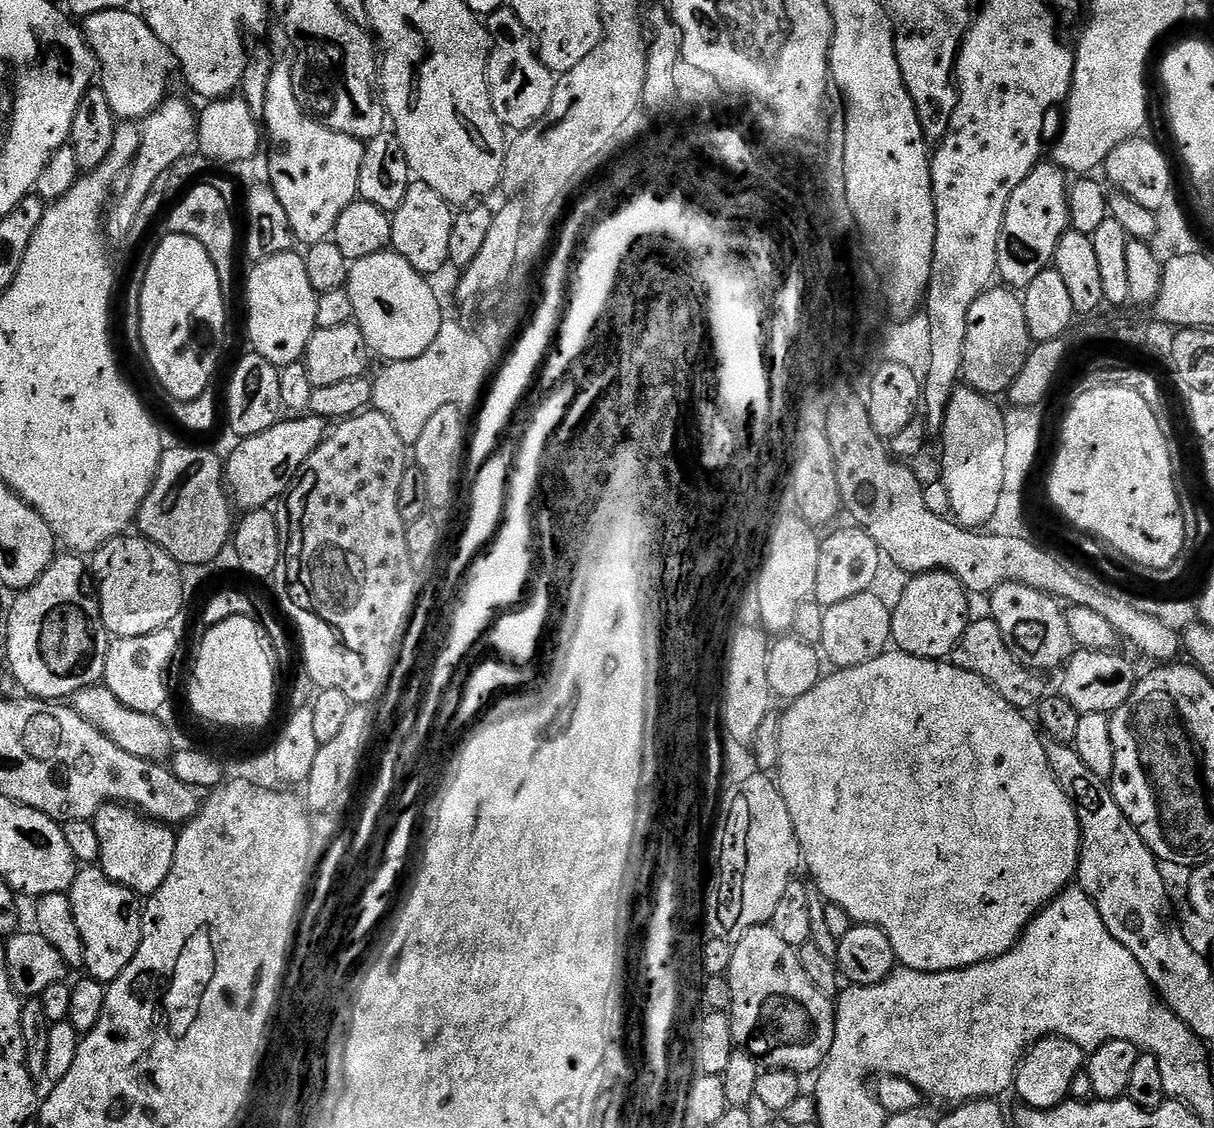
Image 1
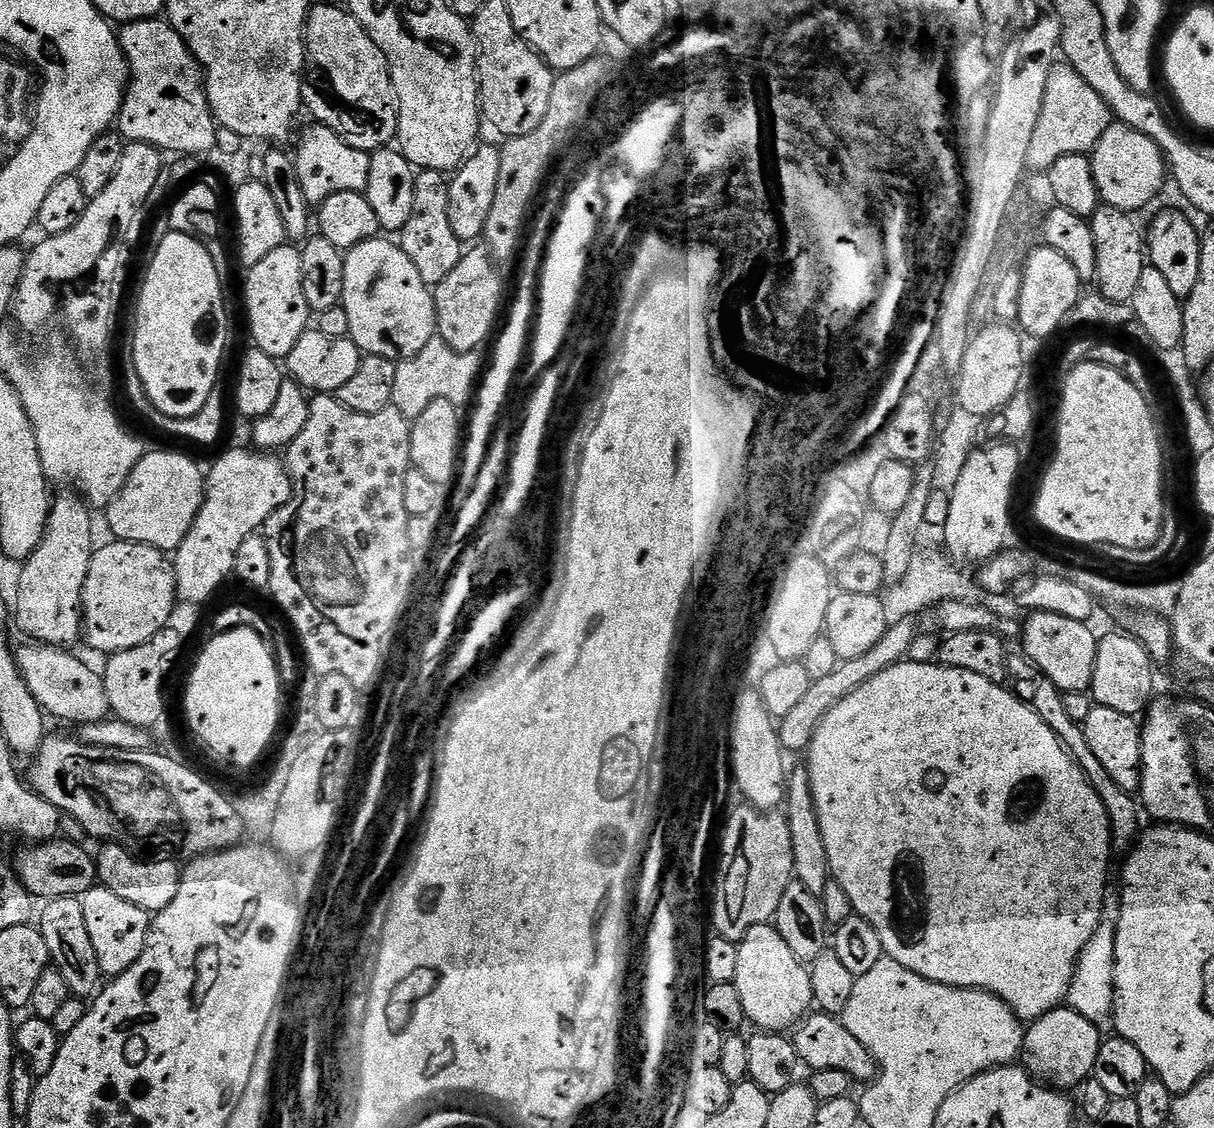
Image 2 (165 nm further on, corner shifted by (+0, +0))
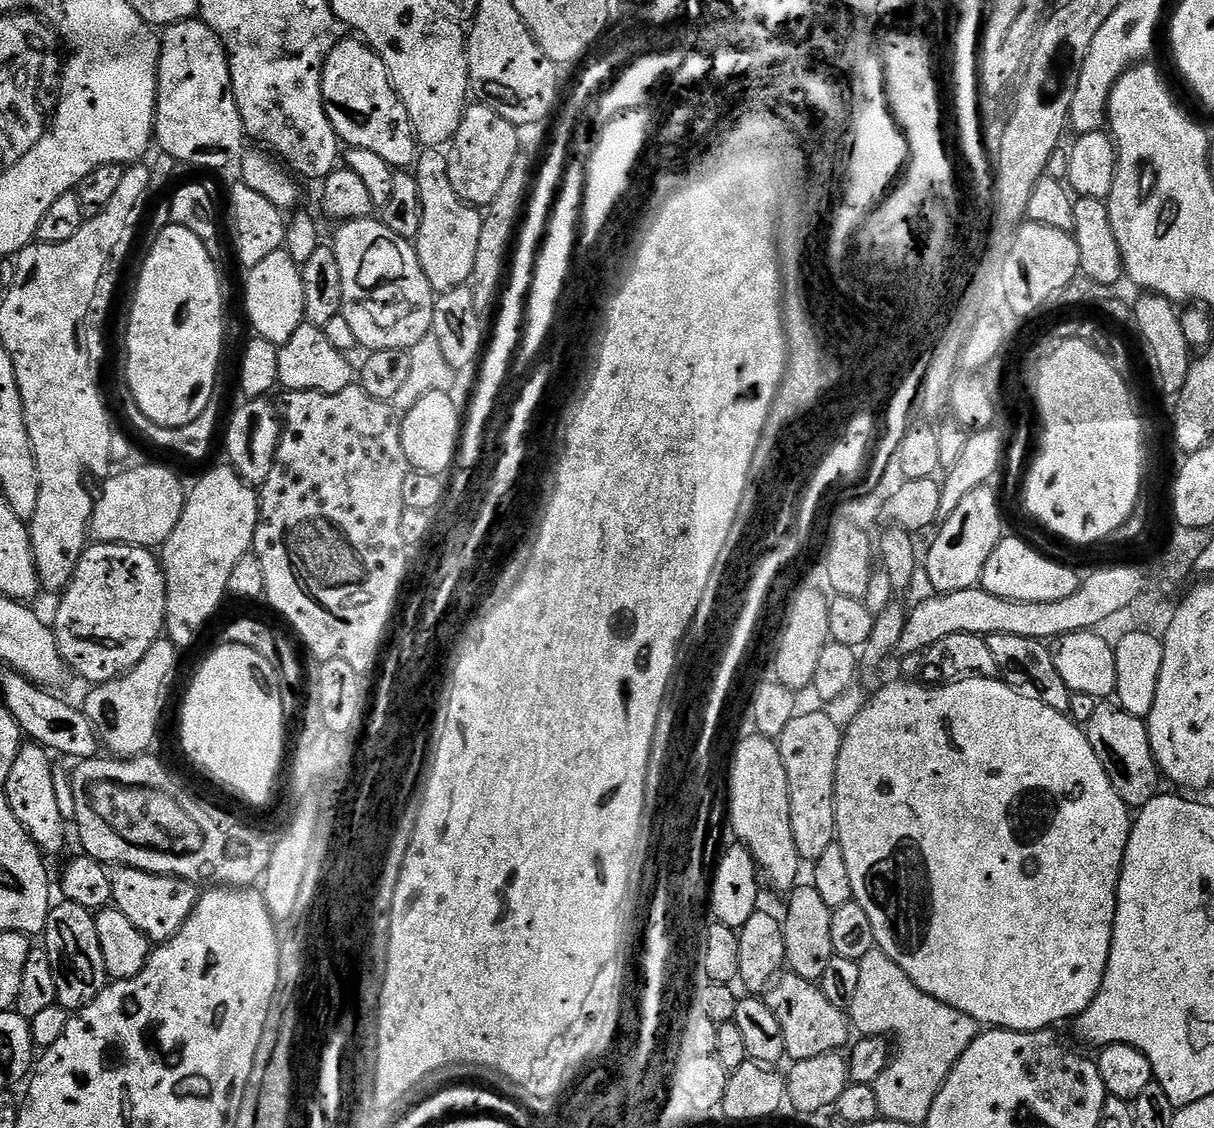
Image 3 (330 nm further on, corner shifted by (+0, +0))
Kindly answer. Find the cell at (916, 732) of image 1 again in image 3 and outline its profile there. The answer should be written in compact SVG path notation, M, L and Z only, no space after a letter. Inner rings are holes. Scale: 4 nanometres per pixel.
M970 678L969 680L953 680L950 684L929 686L923 682L917 684L888 684L885 683L879 690L871 693L872 701L849 722L848 728L843 729L844 741L838 754L838 770L836 771L836 838L842 846L842 854L846 854L846 866L850 870L850 886L852 899L870 918L870 926L874 926L874 938L880 951L886 953L930 998L938 998L938 1002L949 1004L954 1010L962 1010L970 1018L976 1020L977 1025L988 1028L1005 1028L1011 1032L1043 1032L1051 1029L1052 1024L1060 1024L1063 1020L1071 1021L1083 1014L1094 1002L1100 993L1100 987L1106 974L1106 966L1110 958L1110 946L1114 934L1114 918L1116 917L1116 891L1120 881L1122 862L1126 854L1126 846L1130 842L1132 833L1133 813L1130 811L1123 798L1114 790L1102 762L1098 762L1098 754L1094 754L1094 746L1090 746L1088 733L1081 725L1077 724L1067 712L1059 712L1042 701L1026 698L1018 694L1016 689L997 678Z

